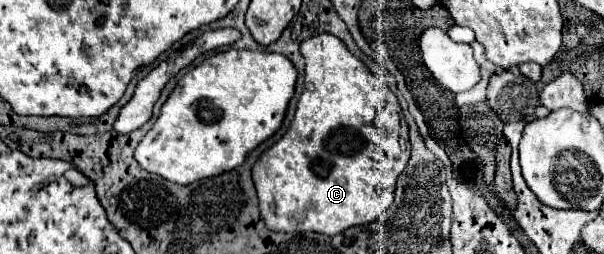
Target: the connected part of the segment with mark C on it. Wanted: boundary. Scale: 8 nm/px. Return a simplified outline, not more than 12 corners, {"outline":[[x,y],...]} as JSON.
{"outline":[[310,36],[296,116],[252,166],[274,232],[334,236],[392,204],[392,90]]}

